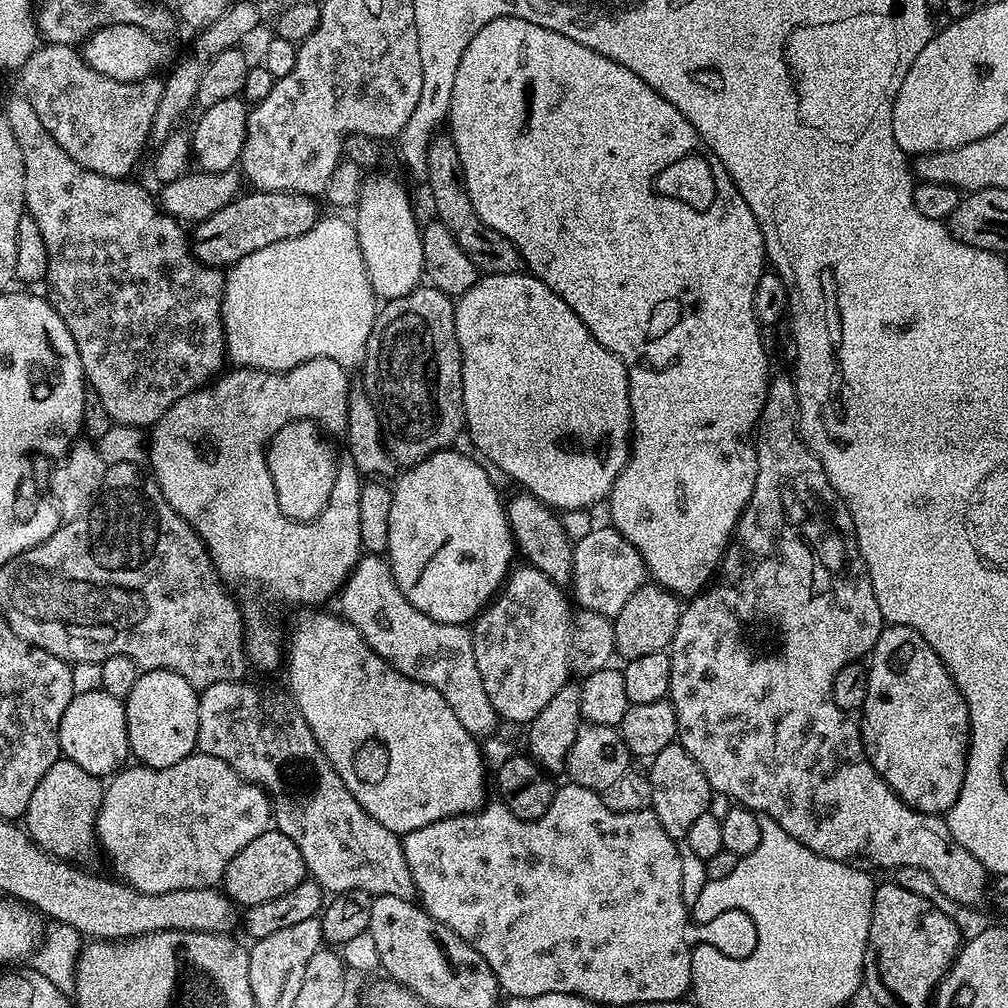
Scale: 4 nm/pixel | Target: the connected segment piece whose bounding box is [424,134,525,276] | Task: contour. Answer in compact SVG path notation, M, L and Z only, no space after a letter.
M437 134L428 143L426 150L426 170L424 176L428 180L428 192L432 195L432 208L436 211L435 219L454 234L458 246L466 250L466 255L481 273L497 276L498 274L514 274L525 267L524 260L520 257L519 250L498 230L486 226L480 215L474 210L468 192L464 188L462 179L462 158L458 158L458 146L454 146L451 135Z

